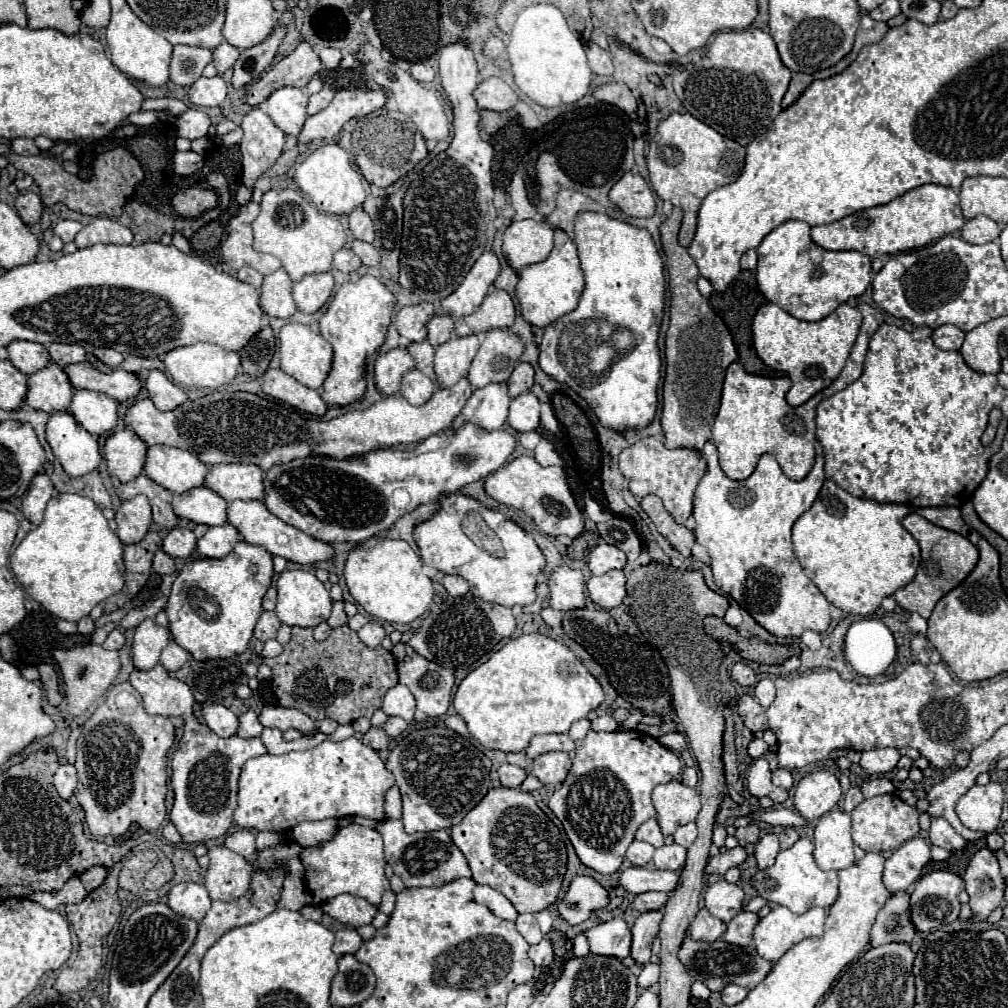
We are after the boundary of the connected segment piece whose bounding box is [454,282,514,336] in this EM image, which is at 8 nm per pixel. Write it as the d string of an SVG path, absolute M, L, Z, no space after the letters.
M492 282L488 294L484 296L484 302L482 300L482 306L474 314L456 320L456 336L482 334L490 328L510 328L514 324L512 298L508 296L508 292L496 289Z

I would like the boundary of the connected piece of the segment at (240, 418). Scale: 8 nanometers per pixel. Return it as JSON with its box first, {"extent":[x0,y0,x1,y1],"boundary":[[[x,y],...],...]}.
{"extent":[124,378,472,472],"boundary":[[[462,378],[452,388],[436,390],[432,398],[420,406],[412,406],[406,398],[394,394],[380,398],[366,410],[352,410],[338,418],[322,420],[304,416],[298,408],[274,398],[260,398],[250,392],[212,392],[208,396],[188,400],[170,412],[160,412],[152,400],[140,400],[128,408],[124,420],[142,440],[146,440],[148,446],[166,444],[182,448],[198,454],[198,458],[210,466],[240,462],[258,464],[266,472],[276,464],[314,454],[346,460],[388,446],[422,442],[424,438],[446,430],[470,394],[472,386],[468,378]]]}

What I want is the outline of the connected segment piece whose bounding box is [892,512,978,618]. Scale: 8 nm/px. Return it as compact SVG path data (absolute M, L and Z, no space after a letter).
M910 512L904 520L902 520L902 526L916 538L916 542L920 544L922 548L922 562L920 562L920 568L918 568L918 574L916 578L894 592L894 600L908 612L918 612L922 618L928 618L936 606L936 602L948 594L952 588L956 588L970 572L972 568L976 566L978 562L978 550L976 546L964 538L962 534L956 534L956 532L950 532L950 530L944 530L932 522L928 522L926 518L922 518L920 514L916 512Z

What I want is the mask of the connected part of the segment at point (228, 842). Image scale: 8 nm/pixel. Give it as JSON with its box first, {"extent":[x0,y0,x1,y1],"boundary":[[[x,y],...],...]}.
{"extent":[224,830,256,860],"boundary":[[[238,830],[230,836],[226,836],[224,840],[224,846],[242,854],[244,858],[248,860],[254,860],[256,858],[256,848],[254,848],[254,832],[248,832],[248,830]]]}

